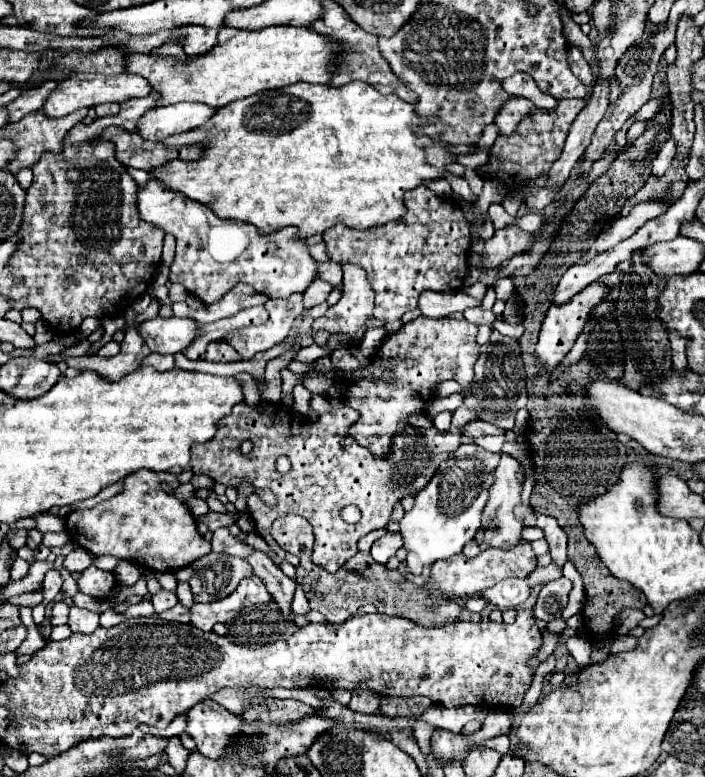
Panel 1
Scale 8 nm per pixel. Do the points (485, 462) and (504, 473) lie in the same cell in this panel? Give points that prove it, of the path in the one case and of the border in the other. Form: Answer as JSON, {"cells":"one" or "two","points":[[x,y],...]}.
{"cells":"two","points":[[473,540],[476,531],[480,528],[482,511],[488,500],[489,490],[493,483],[493,472],[498,466],[500,454]]}

